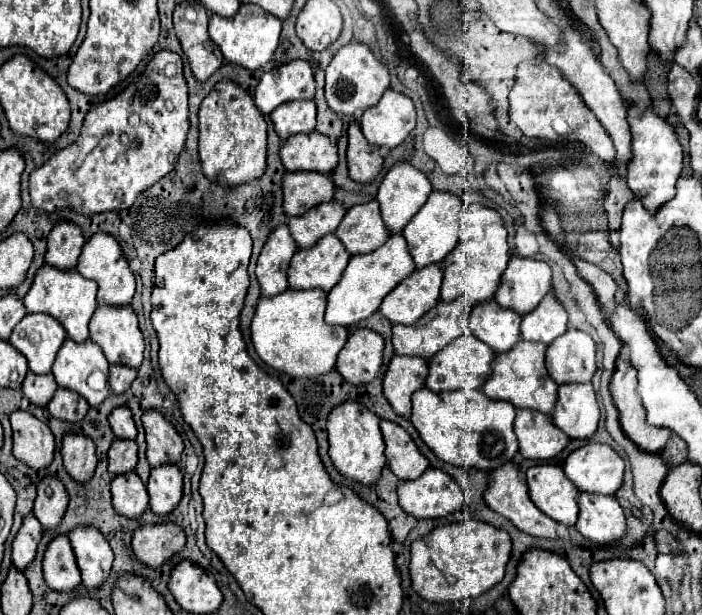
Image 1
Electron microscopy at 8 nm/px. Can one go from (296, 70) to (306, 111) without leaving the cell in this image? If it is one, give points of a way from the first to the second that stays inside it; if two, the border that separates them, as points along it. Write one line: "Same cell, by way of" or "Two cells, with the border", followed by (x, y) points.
Two cells, with the border (267, 117), (271, 113), (274, 113), (274, 110), (277, 110), (280, 106), (286, 105), (287, 103), (295, 101), (315, 101)

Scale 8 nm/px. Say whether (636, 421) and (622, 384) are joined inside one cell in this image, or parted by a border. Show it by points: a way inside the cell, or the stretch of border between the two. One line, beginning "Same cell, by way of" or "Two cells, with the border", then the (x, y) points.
Same cell, by way of (629, 402)

